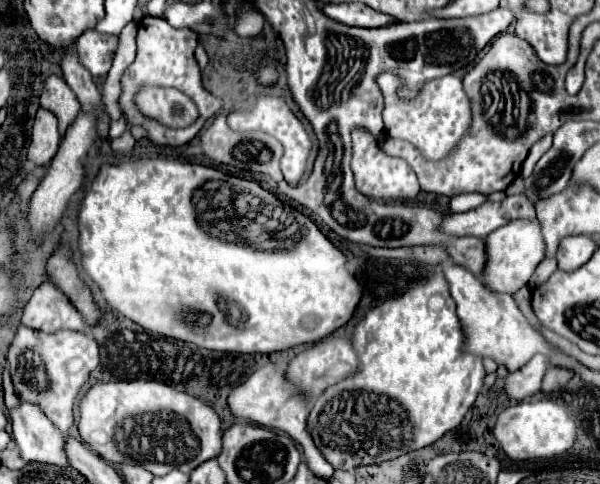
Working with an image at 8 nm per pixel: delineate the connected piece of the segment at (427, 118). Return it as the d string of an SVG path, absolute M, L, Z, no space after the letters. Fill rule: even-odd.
M390 72L380 74L378 84L384 98L384 128L390 138L412 142L424 156L434 156L432 160L446 156L464 138L470 126L470 100L462 90L462 80L454 73L426 83L419 95L412 100L398 98L397 90L402 80Z

